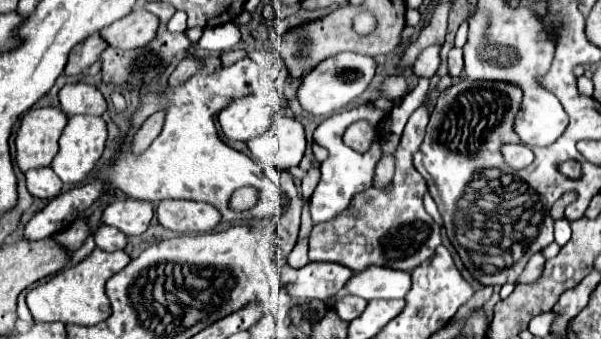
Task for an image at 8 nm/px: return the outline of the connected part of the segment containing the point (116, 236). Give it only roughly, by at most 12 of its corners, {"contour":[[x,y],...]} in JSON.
{"contour":[[103,225],[95,231],[99,249],[125,249],[127,237],[117,227]]}

